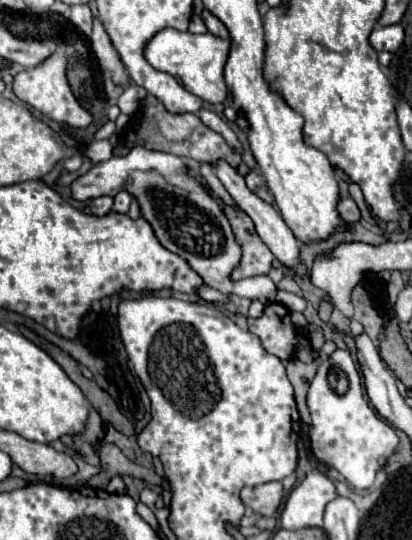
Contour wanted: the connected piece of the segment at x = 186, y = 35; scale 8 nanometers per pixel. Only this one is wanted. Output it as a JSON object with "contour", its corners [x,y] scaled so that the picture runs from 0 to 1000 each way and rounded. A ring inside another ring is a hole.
{"contour":[[[400,52],[381,59],[352,89],[352,107],[381,130],[410,133],[425,141],[449,167],[483,178],[498,189],[532,193],[551,181],[551,159],[541,144],[541,122],[551,115],[551,100],[561,89],[561,74],[522,70],[512,59],[502,63],[464,63],[464,59],[430,59],[420,52]]]}

